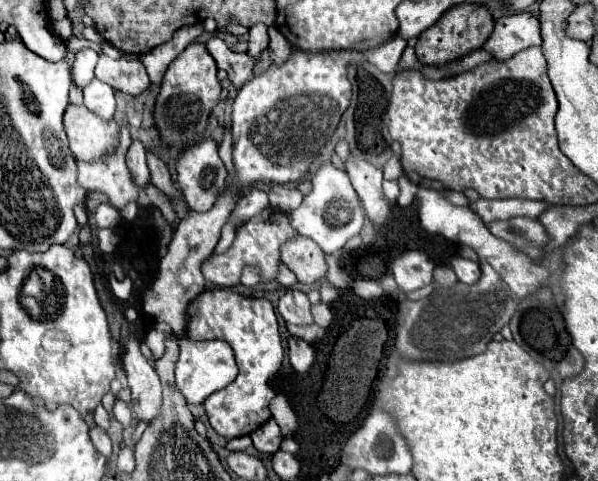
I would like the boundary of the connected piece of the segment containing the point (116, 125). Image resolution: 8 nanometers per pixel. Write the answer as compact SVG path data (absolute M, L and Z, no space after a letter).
M69 105L63 115L63 125L65 125L67 139L69 139L69 149L79 161L89 161L89 163L103 161L105 157L109 157L113 153L113 149L119 143L121 123L115 117L109 121L101 119L99 115L89 111L85 105Z

